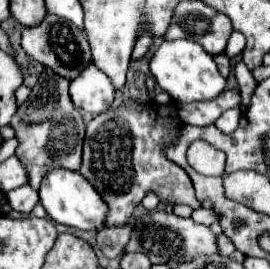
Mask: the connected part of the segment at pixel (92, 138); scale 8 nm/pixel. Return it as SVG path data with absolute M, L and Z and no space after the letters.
M127 101L125 105L99 113L87 125L85 147L83 147L83 165L81 175L101 193L101 197L109 205L107 227L127 225L133 209L141 203L141 199L153 191L167 205L185 203L193 209L199 209L199 199L195 197L195 189L191 189L191 179L187 173L169 161L163 151L165 145L171 143L177 135L179 115L171 107L159 107L155 103Z

